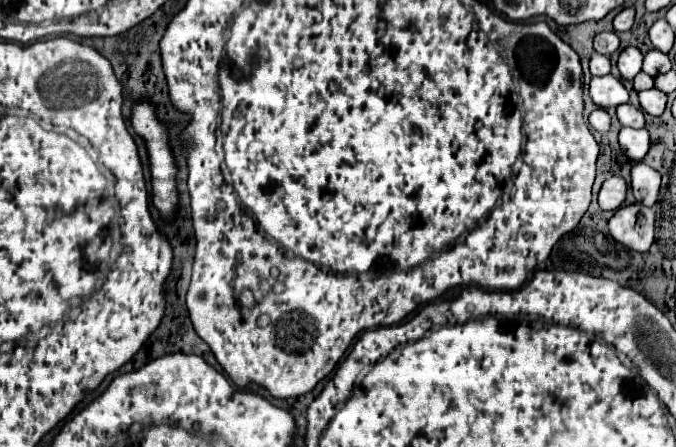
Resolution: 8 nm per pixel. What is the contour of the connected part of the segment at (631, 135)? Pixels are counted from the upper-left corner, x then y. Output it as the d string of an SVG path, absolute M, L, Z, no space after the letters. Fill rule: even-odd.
M622 127L620 135L618 135L618 143L620 143L620 149L622 149L632 161L644 159L644 155L646 155L648 149L650 149L650 139L648 139L648 131L646 131L646 129Z

